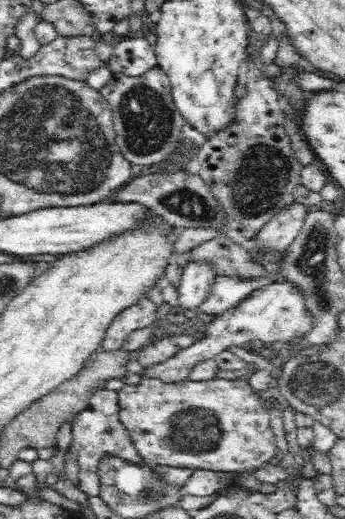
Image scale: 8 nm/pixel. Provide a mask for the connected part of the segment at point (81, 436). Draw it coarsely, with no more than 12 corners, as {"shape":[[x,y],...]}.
{"shape":[[100,389],[70,421],[77,484],[98,496],[102,454],[140,463],[119,420],[117,392]]}

